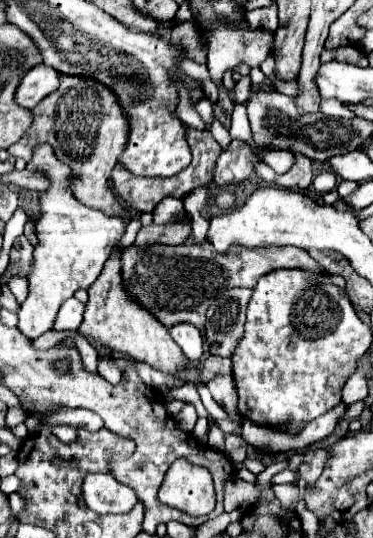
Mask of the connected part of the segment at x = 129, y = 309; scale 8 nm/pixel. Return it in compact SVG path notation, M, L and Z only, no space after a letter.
M113 248L101 276L89 288L89 300L85 306L85 318L79 326L79 332L85 338L93 338L99 344L105 344L113 352L125 352L133 360L143 360L151 368L175 374L185 368L187 358L181 354L181 348L169 336L169 330L149 314L127 290L121 278L121 250Z

